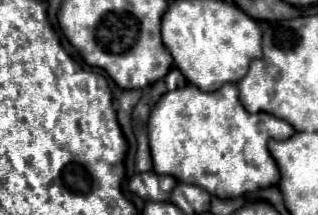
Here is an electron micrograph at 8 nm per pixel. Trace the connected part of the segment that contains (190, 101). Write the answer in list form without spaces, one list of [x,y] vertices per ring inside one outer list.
[[[227,83],[213,93],[205,93],[195,85],[165,93],[151,109],[147,131],[157,175],[173,175],[177,181],[203,187],[219,199],[235,199],[277,185],[279,169],[267,151],[267,141],[289,139],[295,133],[279,117],[245,111],[235,83]]]

